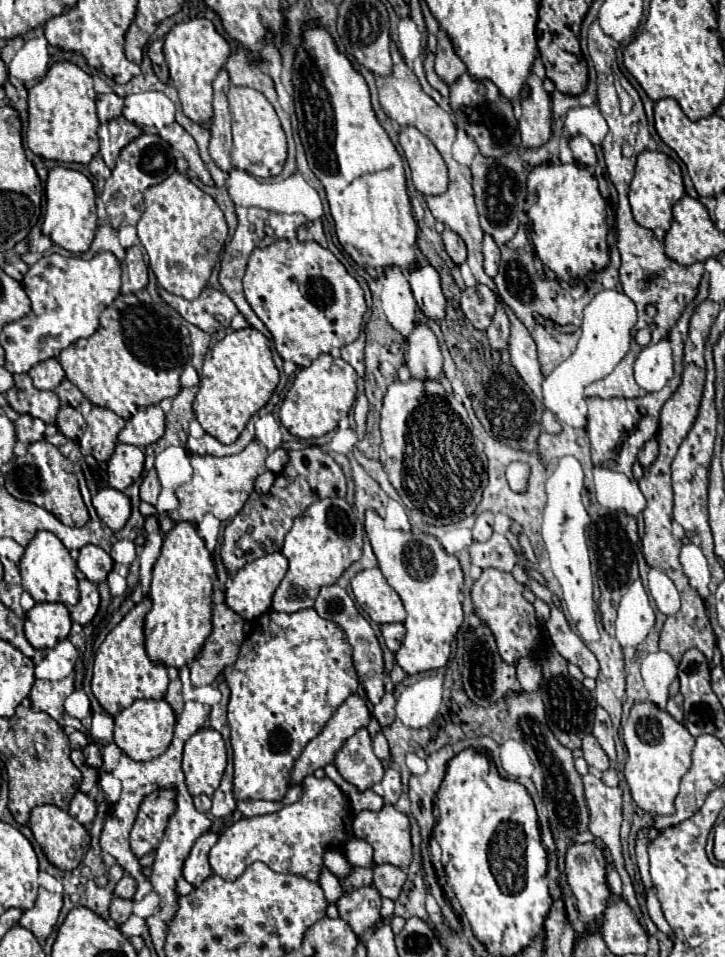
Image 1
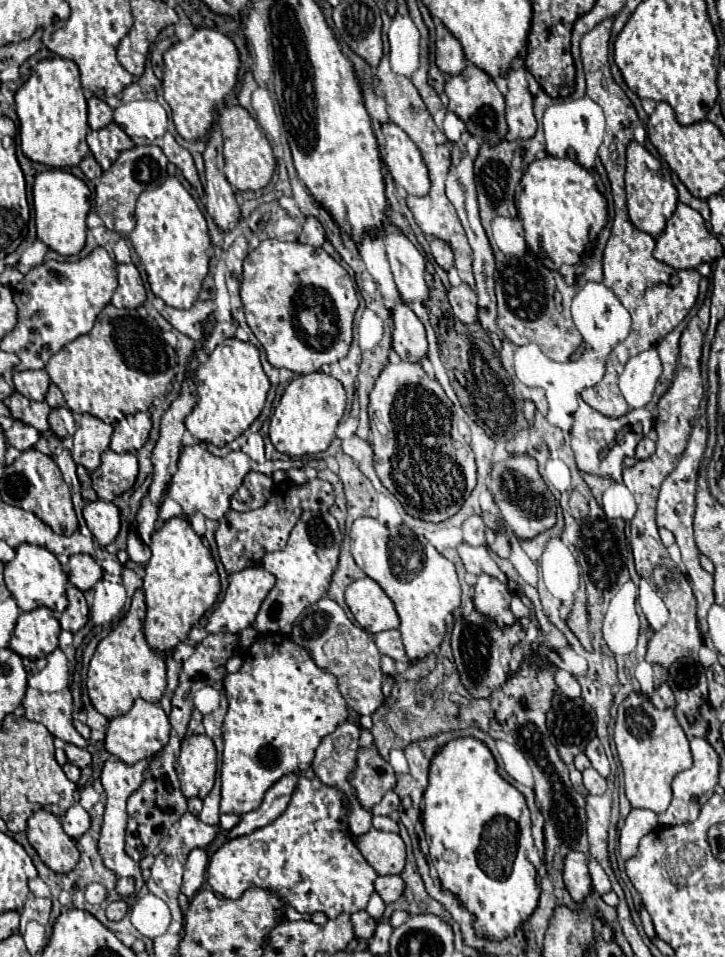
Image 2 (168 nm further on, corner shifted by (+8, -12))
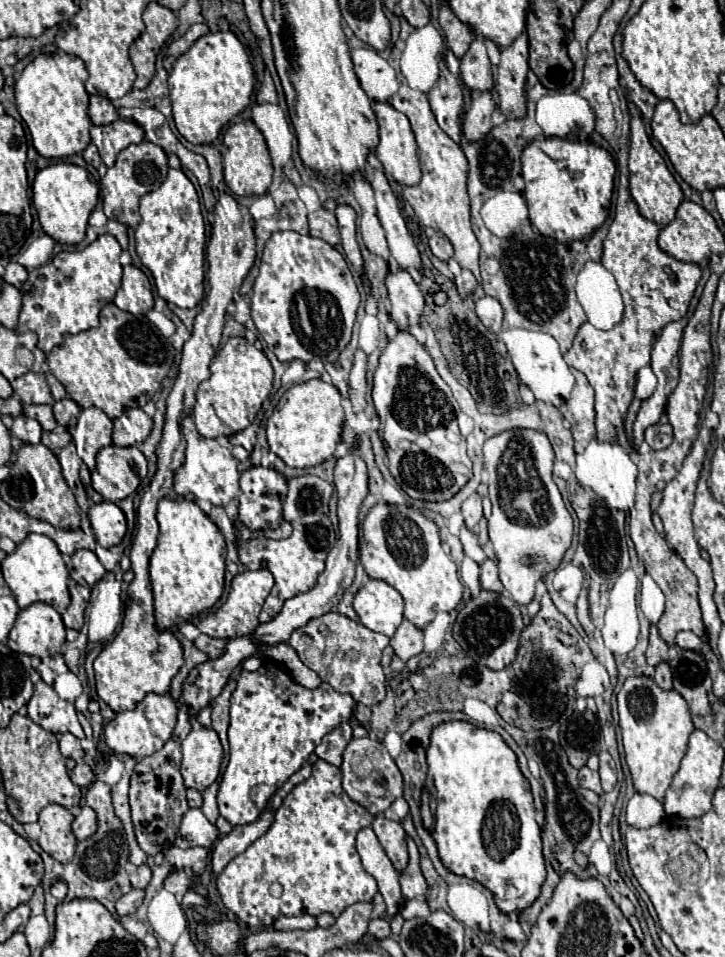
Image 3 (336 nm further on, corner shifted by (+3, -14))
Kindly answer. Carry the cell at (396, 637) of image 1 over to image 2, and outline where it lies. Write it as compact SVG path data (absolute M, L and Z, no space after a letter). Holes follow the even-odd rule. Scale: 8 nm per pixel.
M391 629L391 631L381 631L375 635L375 645L379 649L381 655L387 655L391 659L401 659L405 655L405 649L403 649L403 643L401 643L401 635L397 629Z

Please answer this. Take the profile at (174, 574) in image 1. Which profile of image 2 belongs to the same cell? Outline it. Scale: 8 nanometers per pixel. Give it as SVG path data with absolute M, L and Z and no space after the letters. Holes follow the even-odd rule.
M173 517L163 523L153 533L149 547L153 555L143 577L143 593L147 603L143 631L151 649L167 653L189 637L191 627L197 625L203 613L217 601L219 575L203 537L199 537L183 517Z

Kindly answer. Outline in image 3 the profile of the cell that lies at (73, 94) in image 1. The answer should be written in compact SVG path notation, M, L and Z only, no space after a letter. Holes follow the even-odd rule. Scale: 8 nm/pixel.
M52 53L52 55L38 55L32 59L14 85L16 95L16 109L22 115L26 127L30 129L32 143L36 151L42 157L70 157L78 151L84 151L84 147L90 143L90 117L88 117L88 93L84 89L84 83L88 79L86 65L80 57L68 55L68 53Z

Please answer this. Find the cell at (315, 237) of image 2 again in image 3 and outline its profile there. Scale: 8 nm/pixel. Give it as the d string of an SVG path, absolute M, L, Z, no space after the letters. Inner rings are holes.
M324 205L312 213L308 213L308 221L310 221L310 235L318 237L330 245L338 245L340 243L340 233L338 233L338 223L336 223L336 215L332 209L326 209Z

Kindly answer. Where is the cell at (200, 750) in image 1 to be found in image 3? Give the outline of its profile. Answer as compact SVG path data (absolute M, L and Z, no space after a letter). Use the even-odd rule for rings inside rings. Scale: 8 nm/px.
M192 729L182 741L180 771L186 787L198 789L202 793L220 775L222 757L222 745L214 729Z

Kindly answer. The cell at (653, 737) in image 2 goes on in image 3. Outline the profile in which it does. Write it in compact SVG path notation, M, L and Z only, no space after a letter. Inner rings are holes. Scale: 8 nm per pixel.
M632 675L624 681L618 697L620 733L626 749L626 763L632 773L632 781L638 793L648 793L662 801L666 789L670 787L672 775L678 771L682 755L686 753L686 743L694 731L686 699L678 691L662 691L652 677Z

